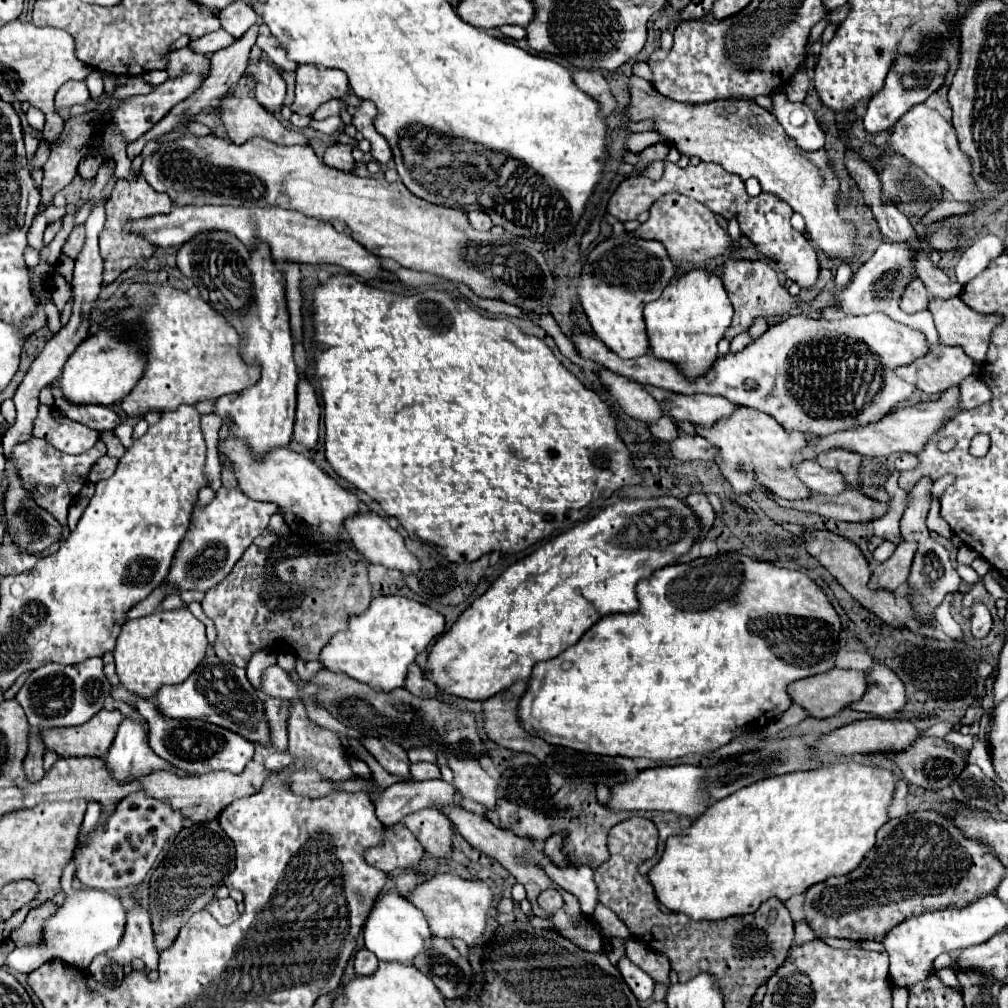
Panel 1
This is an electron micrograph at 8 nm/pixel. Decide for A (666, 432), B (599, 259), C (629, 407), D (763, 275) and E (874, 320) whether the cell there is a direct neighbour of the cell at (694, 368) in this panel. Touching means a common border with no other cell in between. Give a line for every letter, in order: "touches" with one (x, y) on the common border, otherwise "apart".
A: apart
B: touches (643, 314)
C: apart
D: touches (730, 302)
E: touches (679, 368)

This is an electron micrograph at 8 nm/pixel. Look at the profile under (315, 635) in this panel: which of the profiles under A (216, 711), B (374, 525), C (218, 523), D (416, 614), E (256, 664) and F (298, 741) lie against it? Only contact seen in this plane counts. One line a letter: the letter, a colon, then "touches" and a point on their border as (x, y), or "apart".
A: touches (226, 661)
B: touches (356, 549)
C: touches (242, 555)
D: touches (345, 628)
E: touches (260, 649)
F: apart

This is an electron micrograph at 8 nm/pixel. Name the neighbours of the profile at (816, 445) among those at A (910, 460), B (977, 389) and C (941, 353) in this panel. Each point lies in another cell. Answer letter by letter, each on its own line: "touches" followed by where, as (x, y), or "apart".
A: touches (904, 452)
B: touches (958, 396)
C: touches (949, 386)

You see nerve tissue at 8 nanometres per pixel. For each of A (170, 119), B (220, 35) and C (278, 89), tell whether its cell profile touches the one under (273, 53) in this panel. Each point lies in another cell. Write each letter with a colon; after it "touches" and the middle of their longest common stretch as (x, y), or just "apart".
A: touches (258, 33)
B: apart
C: touches (272, 64)

